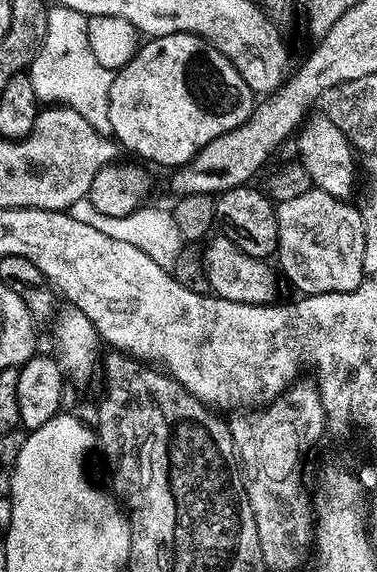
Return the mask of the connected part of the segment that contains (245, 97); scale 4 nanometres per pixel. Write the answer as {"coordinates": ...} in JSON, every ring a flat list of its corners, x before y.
{"coordinates":[[174,33,164,37,144,40,129,59,115,73,109,87,109,123,114,140,125,150,136,153,144,162,152,161,155,165,178,167,192,161,193,158,217,135,225,135,249,119,255,109,257,95,245,83,245,79,205,39,192,33]]}

